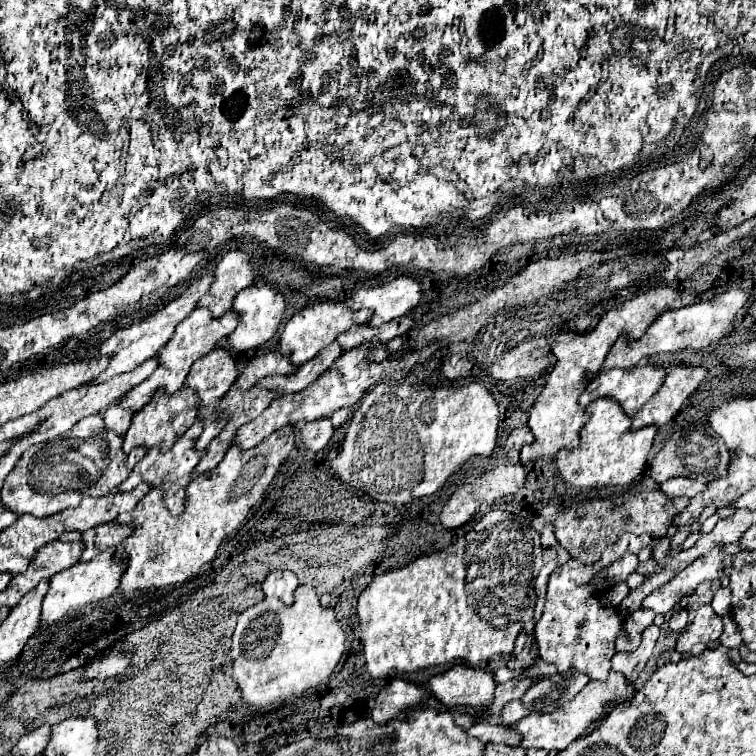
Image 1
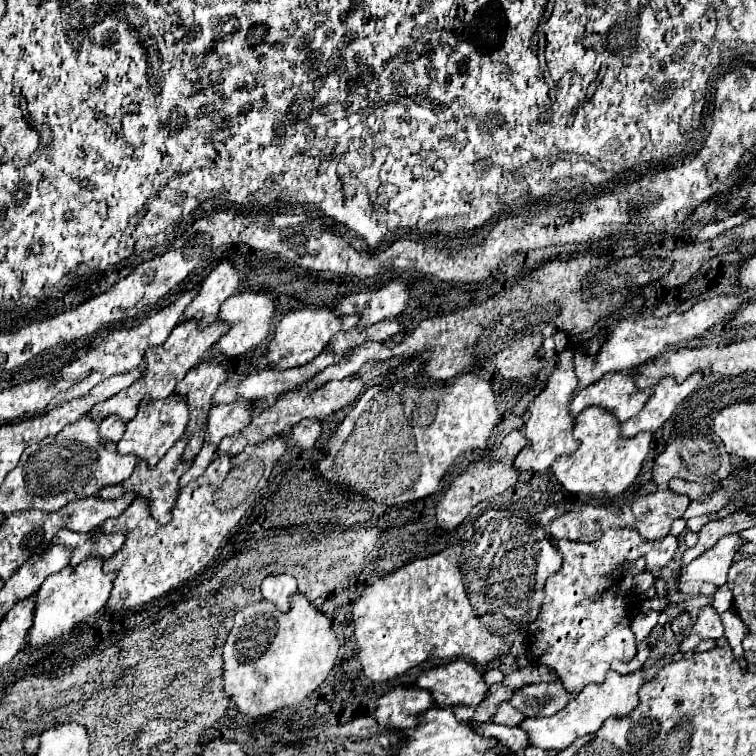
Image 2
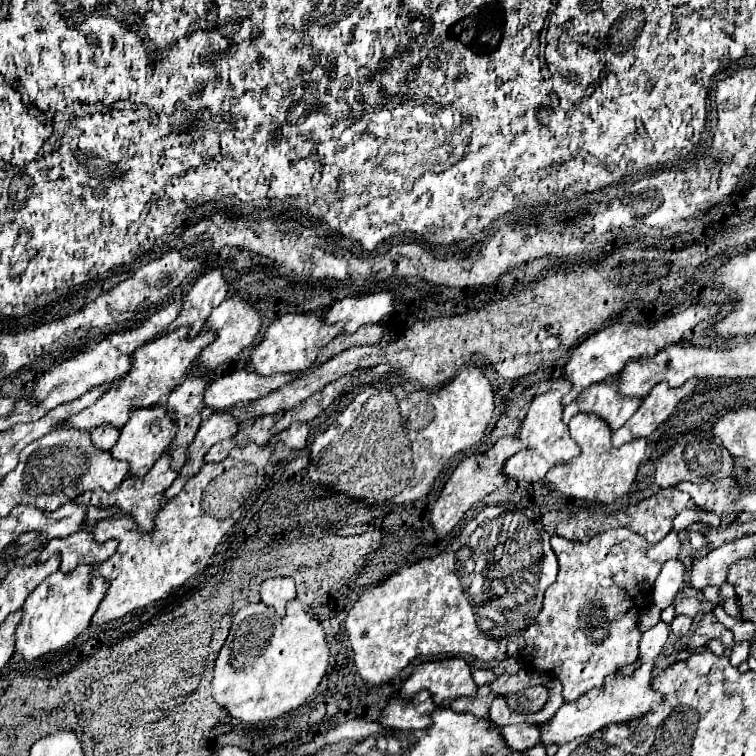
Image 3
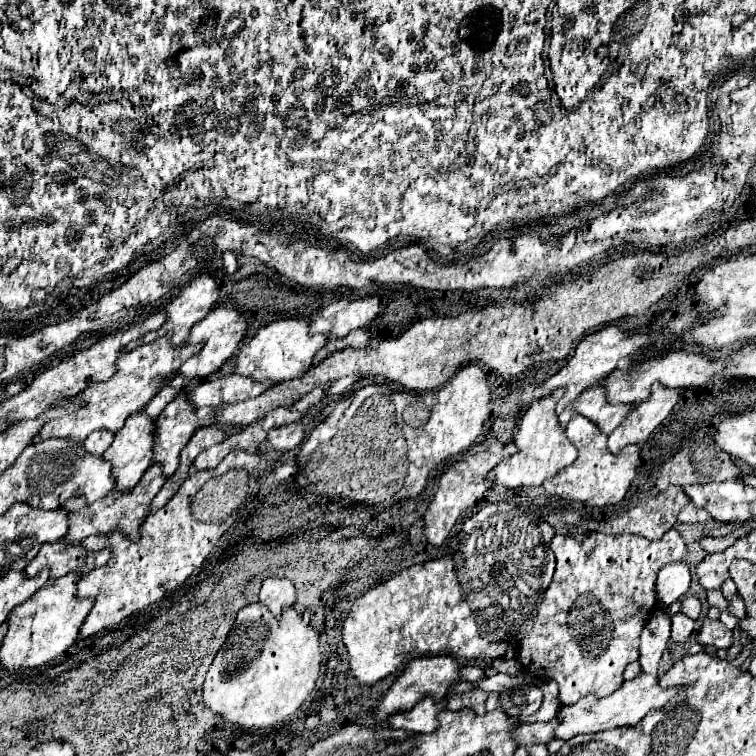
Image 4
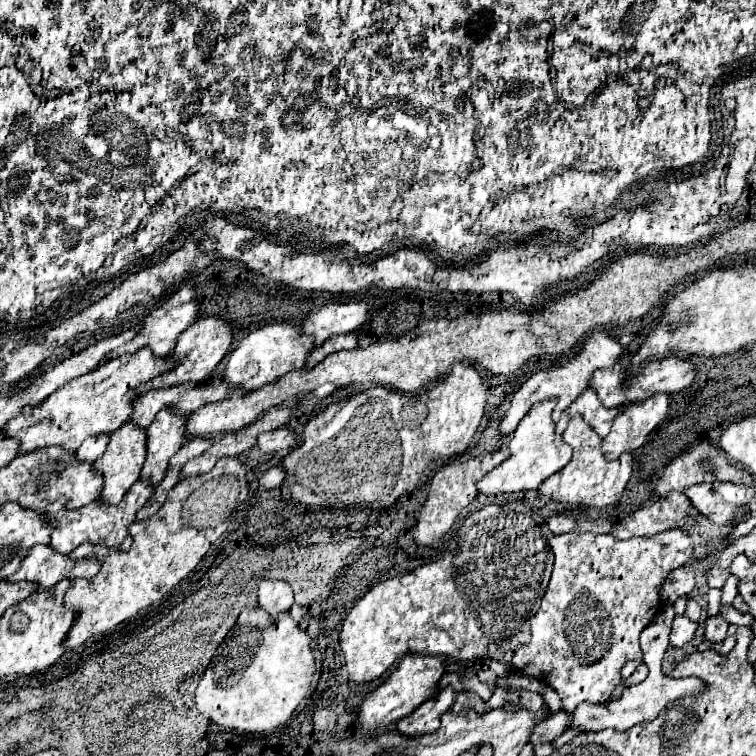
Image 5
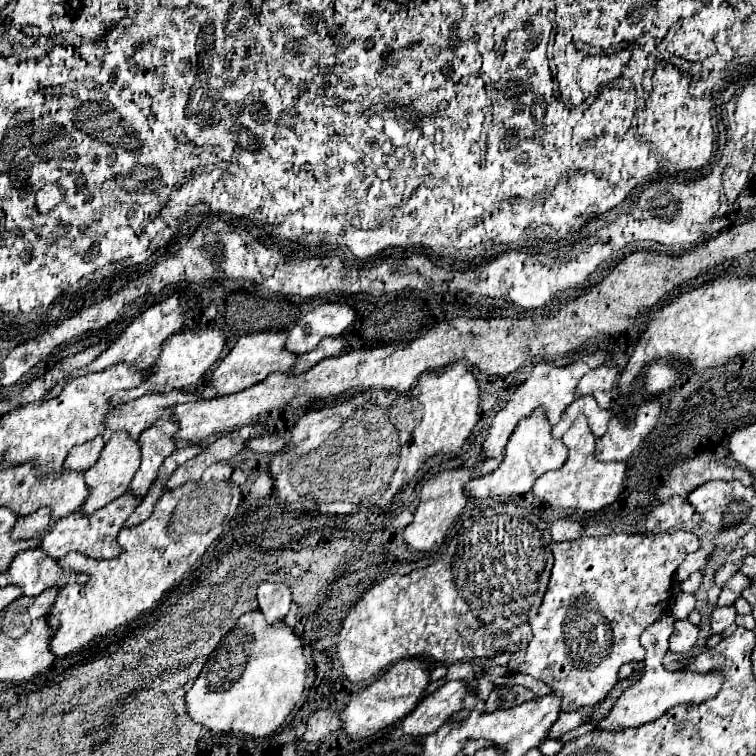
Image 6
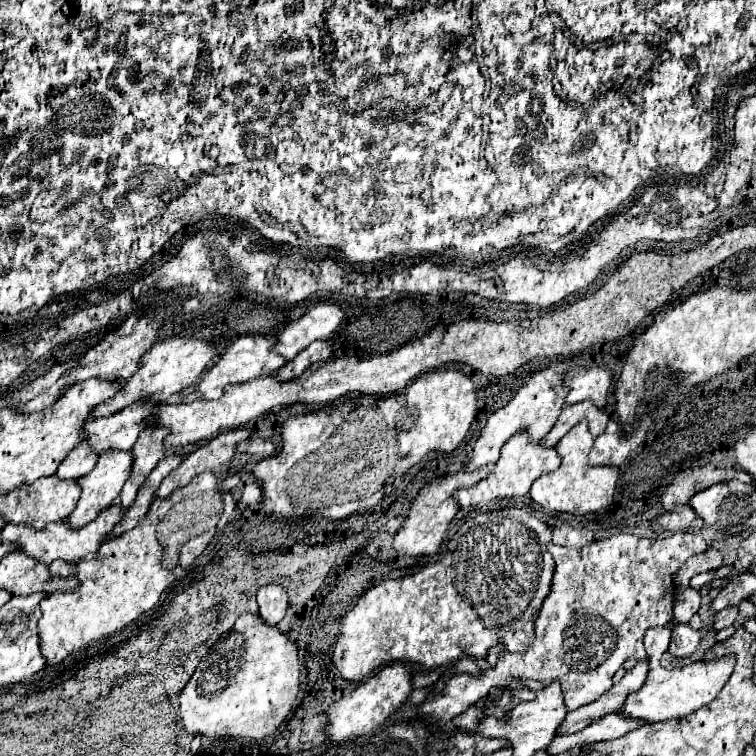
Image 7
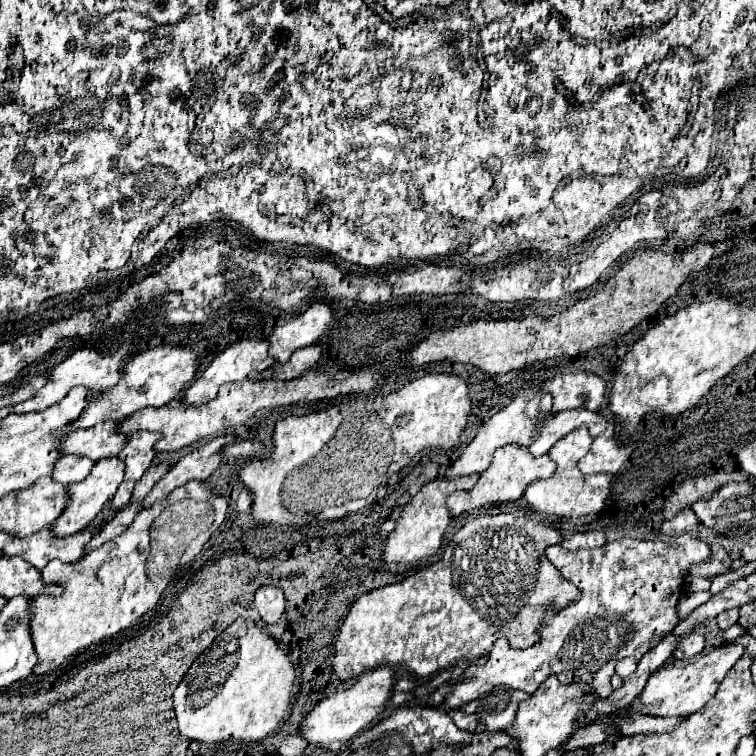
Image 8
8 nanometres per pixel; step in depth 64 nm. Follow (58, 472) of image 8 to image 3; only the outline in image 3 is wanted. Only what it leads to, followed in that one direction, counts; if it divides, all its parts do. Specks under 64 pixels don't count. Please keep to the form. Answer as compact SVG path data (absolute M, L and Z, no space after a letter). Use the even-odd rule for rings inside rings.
M100 426L92 430L92 442L96 442L96 448L110 450L120 438L120 428L116 426Z

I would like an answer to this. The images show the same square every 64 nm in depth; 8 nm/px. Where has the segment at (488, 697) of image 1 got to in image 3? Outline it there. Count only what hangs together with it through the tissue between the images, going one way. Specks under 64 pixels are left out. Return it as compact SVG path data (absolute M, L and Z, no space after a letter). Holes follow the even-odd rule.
M448 658L420 664L402 684L398 694L404 696L404 700L410 700L420 690L430 690L436 706L442 706L442 702L456 700L460 696L474 698L478 686L472 680L472 668L466 664L466 660Z

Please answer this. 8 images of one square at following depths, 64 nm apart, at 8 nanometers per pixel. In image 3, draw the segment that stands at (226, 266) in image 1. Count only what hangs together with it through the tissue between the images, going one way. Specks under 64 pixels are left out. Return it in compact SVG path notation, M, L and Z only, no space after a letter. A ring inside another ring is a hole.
M222 268L210 270L194 284L194 288L184 298L182 312L172 322L172 328L188 326L190 336L196 336L204 328L212 308L216 308L226 298L226 294L228 294L228 280L222 274Z

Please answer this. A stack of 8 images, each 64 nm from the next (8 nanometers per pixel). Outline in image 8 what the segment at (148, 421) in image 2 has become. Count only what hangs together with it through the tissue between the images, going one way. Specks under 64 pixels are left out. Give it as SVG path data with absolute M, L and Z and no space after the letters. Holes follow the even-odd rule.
M110 456L106 460L98 460L92 468L92 472L78 484L70 484L68 492L72 492L72 500L68 504L68 508L64 510L64 514L52 524L56 536L70 536L80 532L82 528L86 528L102 510L104 506L112 500L112 496L116 494L118 486L124 480L124 460L120 460L118 456Z

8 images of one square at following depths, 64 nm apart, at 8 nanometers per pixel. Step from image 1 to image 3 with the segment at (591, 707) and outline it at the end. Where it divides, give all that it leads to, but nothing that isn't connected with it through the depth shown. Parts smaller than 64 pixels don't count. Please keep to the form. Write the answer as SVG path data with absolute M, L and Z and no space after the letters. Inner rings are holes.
M662 620L654 628L644 632L642 638L640 638L640 668L636 668L630 676L626 676L626 674L608 676L602 688L592 688L584 696L580 696L576 702L562 704L560 710L550 720L538 724L540 744L544 744L544 746L550 746L550 744L562 746L566 742L572 742L574 738L598 732L606 724L628 722L630 718L640 718L646 710L650 710L652 704L660 702L662 696L658 692L652 692L650 680L652 680L652 666L654 666L655 660L667 641L669 633L668 624L664 624Z

